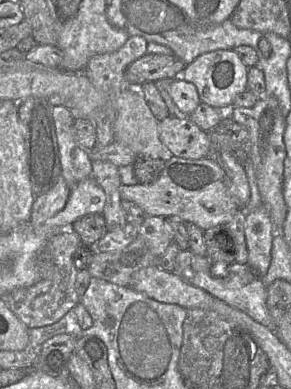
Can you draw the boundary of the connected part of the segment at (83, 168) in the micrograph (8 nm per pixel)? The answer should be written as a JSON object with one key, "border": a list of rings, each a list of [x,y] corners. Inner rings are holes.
{"border":[[[53,106],[52,118],[55,124],[61,175],[69,188],[92,177],[92,161],[89,151],[82,149],[75,140],[74,114],[65,106]]]}

